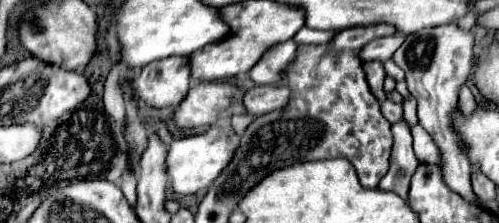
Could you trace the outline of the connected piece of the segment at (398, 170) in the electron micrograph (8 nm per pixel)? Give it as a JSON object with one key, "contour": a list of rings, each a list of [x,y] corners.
{"contour":[[[406,122],[392,124],[392,132],[394,132],[394,148],[392,148],[392,158],[390,158],[390,170],[380,180],[380,190],[394,192],[400,198],[408,200],[410,178],[420,162],[414,156],[412,134],[410,134]]]}

